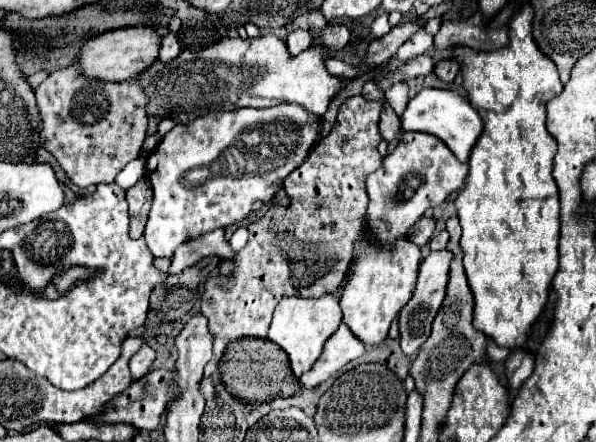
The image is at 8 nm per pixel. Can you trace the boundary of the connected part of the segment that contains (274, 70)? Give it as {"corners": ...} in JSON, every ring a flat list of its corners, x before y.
{"corners":[[266,33,258,39,224,39,222,43,216,43,208,49,202,49,198,53,182,51,180,57,172,63,156,61,148,71,148,93,150,93,150,105,148,115,160,115,160,117,174,117,180,119,184,125,194,121,194,117,206,113,206,111,230,111,238,107,274,107,280,103,298,103,312,113,324,115,328,109,328,103,344,89,344,77,330,75,326,69,326,51,322,45,308,47,300,55,292,57,288,53,286,41,276,37,274,33]]}

